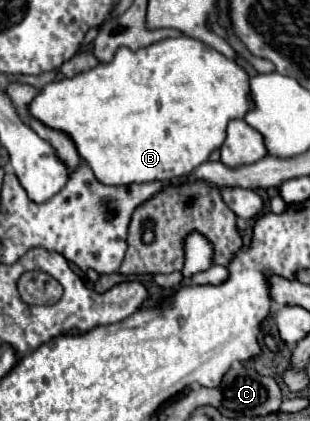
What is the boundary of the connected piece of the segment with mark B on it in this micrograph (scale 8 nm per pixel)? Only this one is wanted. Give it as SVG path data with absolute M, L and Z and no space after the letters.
M180 35L162 39L140 51L122 47L110 63L100 63L86 73L48 83L30 103L30 111L48 127L66 131L74 139L80 157L92 167L96 179L102 183L130 185L168 181L188 175L200 163L208 161L210 153L222 147L228 121L242 119L254 109L248 79L246 69L234 59L224 57L198 39Z

